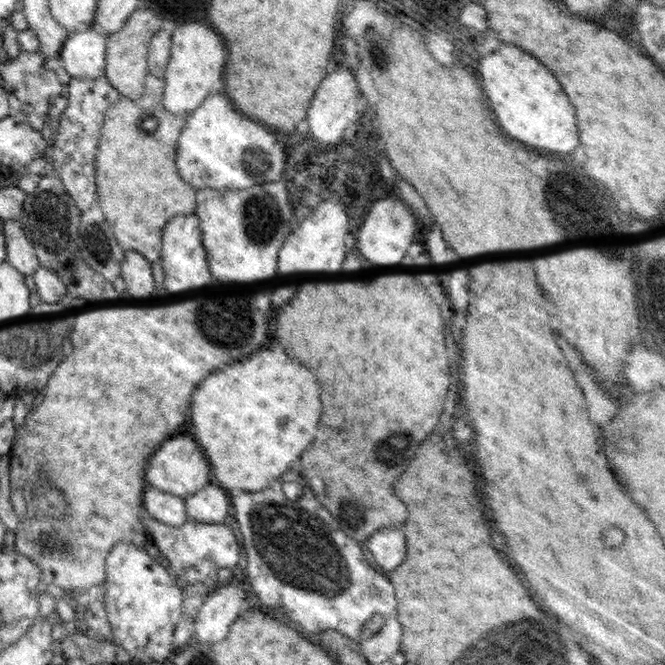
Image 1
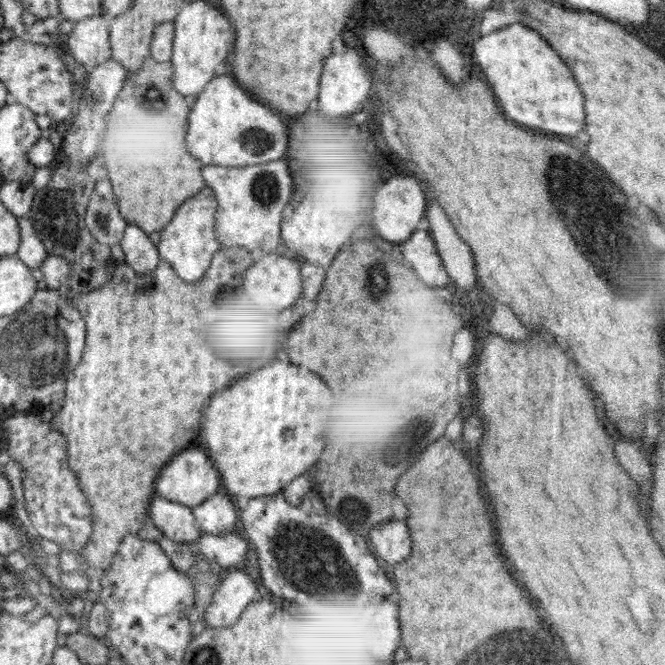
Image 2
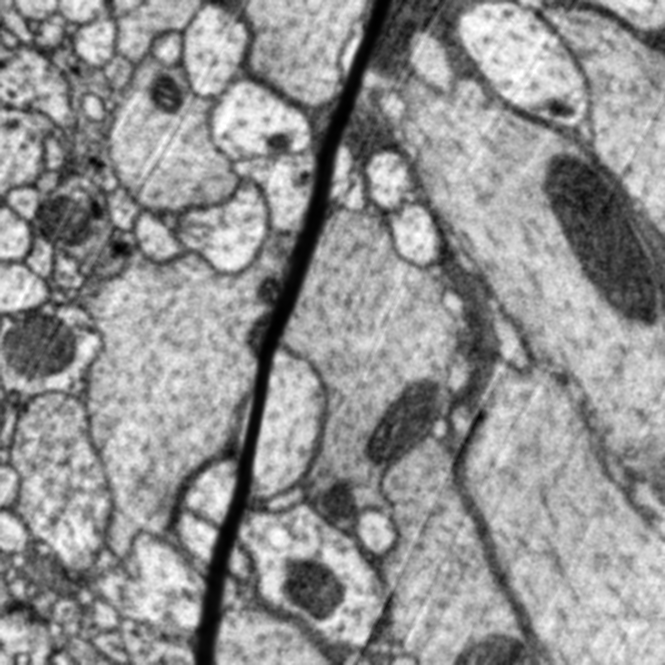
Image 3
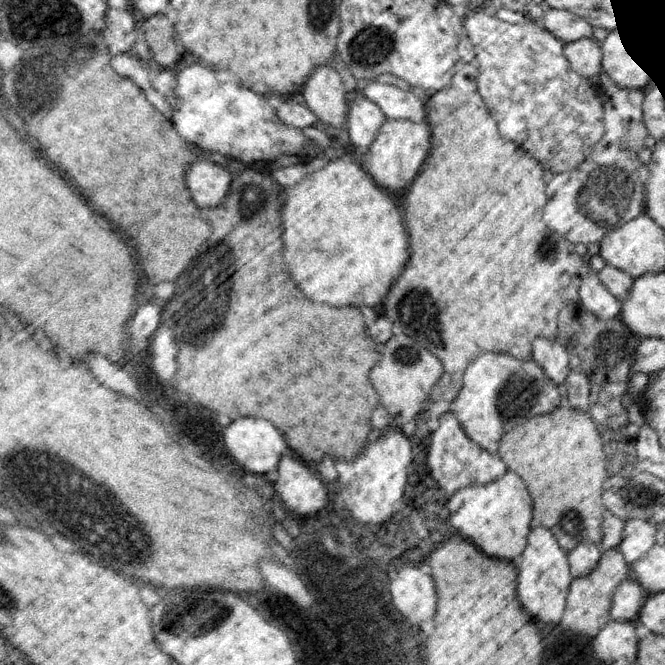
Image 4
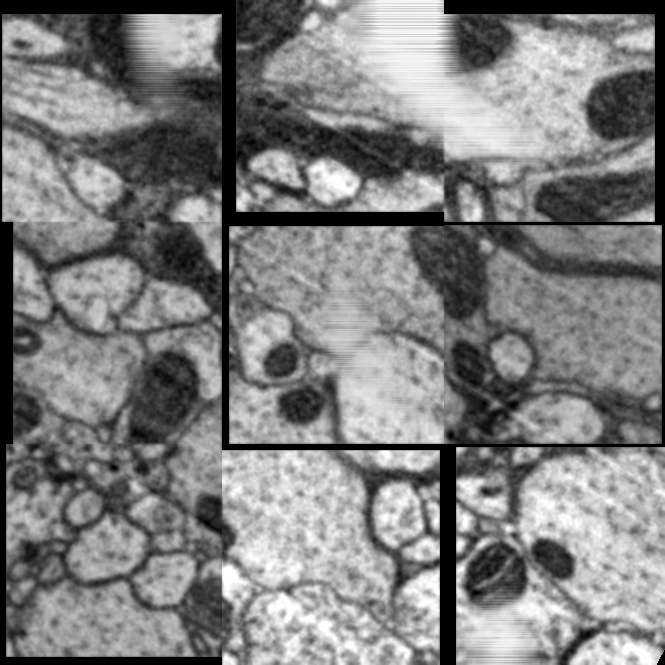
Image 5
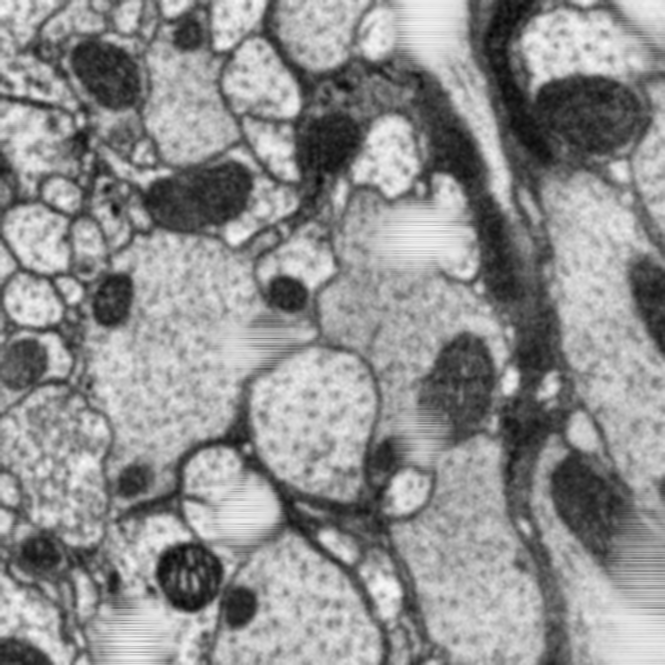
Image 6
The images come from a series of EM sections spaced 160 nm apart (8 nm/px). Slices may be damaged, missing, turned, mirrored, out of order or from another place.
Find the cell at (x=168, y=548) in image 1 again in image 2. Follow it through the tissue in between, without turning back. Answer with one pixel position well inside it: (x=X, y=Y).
(x=229, y=551)

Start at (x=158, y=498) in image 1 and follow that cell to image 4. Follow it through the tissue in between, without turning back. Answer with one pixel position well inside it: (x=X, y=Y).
(x=394, y=103)

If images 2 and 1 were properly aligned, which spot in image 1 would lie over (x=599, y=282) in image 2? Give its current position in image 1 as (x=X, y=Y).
(x=595, y=262)

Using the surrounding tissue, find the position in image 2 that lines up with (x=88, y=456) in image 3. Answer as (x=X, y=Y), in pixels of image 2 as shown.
(x=78, y=461)

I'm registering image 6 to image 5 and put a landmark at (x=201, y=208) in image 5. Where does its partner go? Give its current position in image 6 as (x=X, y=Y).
(x=393, y=151)

